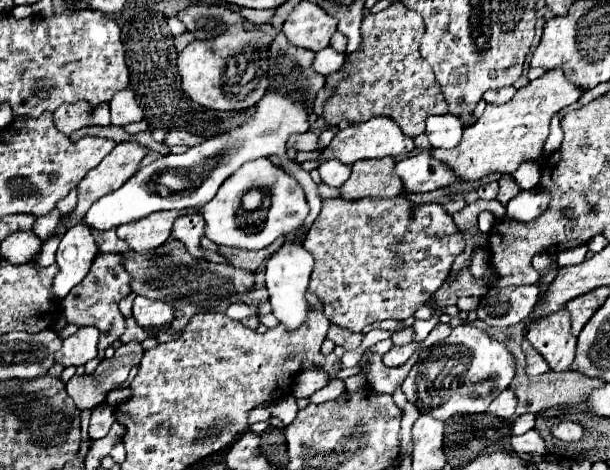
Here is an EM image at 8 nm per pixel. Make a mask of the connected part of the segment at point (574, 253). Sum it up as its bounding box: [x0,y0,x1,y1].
[558,245,588,267]

